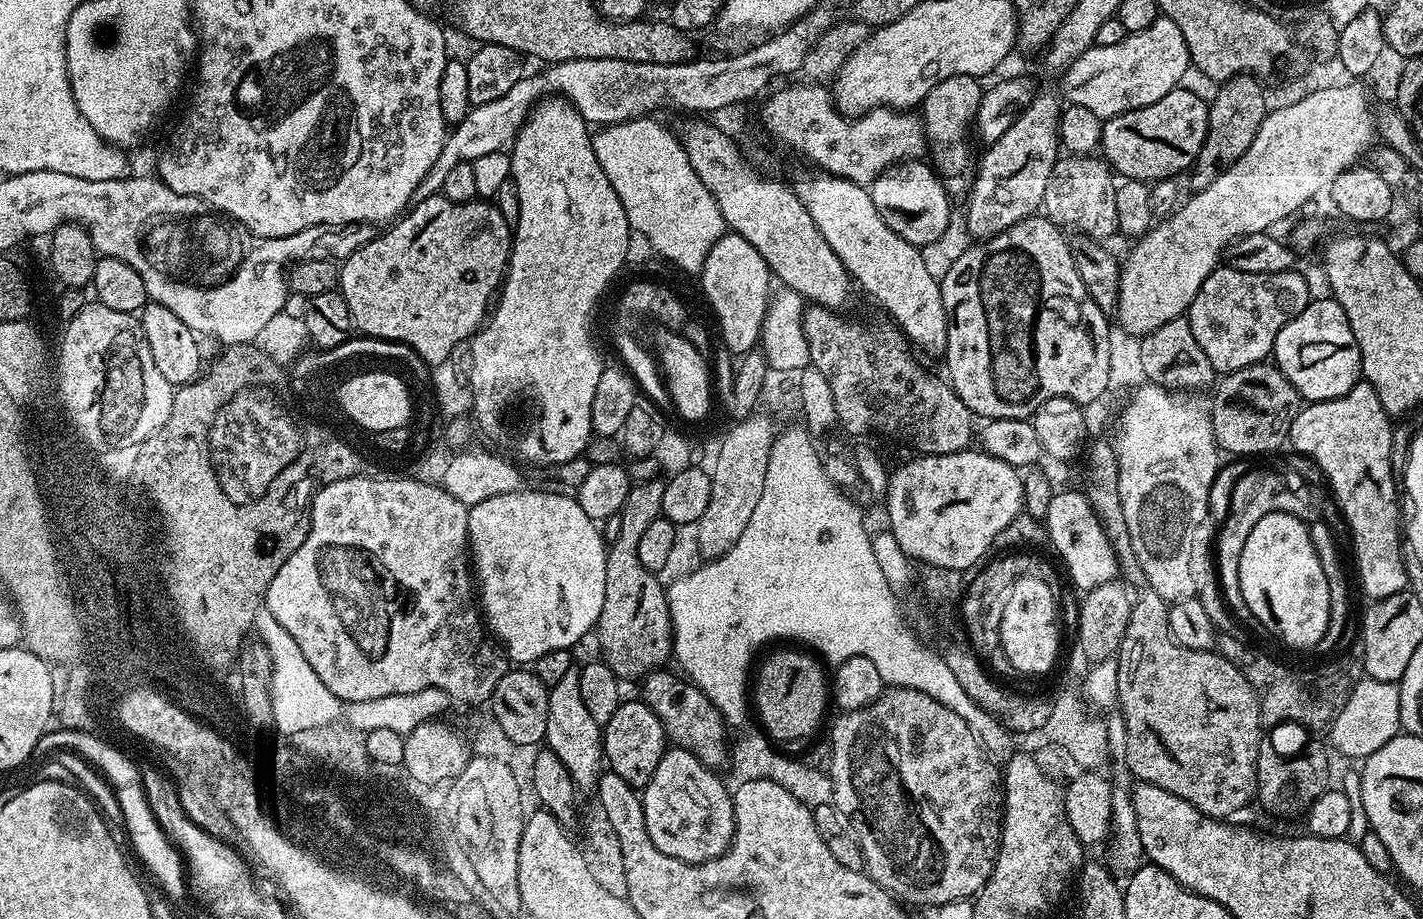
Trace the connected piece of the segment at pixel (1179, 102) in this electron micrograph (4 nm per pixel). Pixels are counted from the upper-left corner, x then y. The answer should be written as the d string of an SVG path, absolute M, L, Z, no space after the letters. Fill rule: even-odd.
M1187 86L1170 90L1166 98L1158 98L1150 106L1142 106L1138 110L1123 112L1103 121L1100 129L1099 147L1104 148L1103 159L1110 165L1113 173L1119 174L1124 180L1171 180L1179 177L1179 172L1187 173L1198 158L1198 150L1202 150L1202 142L1206 142L1208 133L1208 105L1196 92Z

